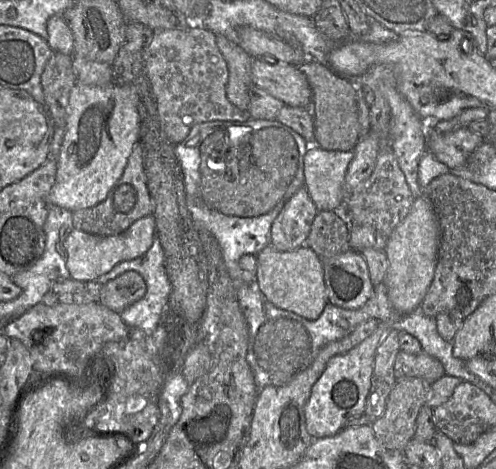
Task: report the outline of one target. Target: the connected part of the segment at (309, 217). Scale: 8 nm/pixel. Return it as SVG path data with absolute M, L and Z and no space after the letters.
M306 187L299 188L274 220L270 244L280 251L304 245L317 212Z

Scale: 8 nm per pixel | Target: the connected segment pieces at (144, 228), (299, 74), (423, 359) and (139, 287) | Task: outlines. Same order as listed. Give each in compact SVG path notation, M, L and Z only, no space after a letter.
M146 215L136 220L126 231L118 235L99 236L74 228L64 241L67 252L66 265L70 276L84 282L96 280L119 262L132 260L145 254L152 246L155 235L156 223L153 215Z
M273 57L253 59L253 85L265 90L285 105L309 108L312 90L305 73L297 66L276 62Z
M400 350L394 362L394 375L396 379L419 377L432 384L445 375L445 370L438 359L424 351L410 354Z
M129 270L101 286L99 303L121 313L125 308L143 298L147 285L140 273Z

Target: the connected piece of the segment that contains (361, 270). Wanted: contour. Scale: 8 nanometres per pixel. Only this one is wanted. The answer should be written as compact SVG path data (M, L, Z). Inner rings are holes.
M351 248L347 251L322 260L327 302L347 310L362 307L372 296L374 285L363 255Z

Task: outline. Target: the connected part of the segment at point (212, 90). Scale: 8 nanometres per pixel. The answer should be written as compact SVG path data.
M207 29L155 30L146 51L145 72L157 101L162 127L174 145L182 142L191 128L199 123L215 120L244 122L251 118L248 111L237 108L227 98L228 66L217 47L216 35Z

